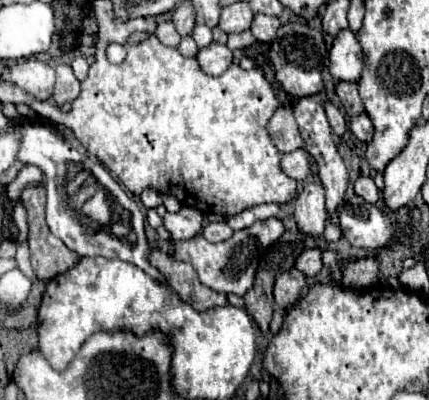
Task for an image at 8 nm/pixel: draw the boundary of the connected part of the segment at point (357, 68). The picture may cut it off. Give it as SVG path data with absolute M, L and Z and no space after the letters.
M345 28L341 30L329 52L329 72L337 82L357 82L363 70L363 50L355 34Z

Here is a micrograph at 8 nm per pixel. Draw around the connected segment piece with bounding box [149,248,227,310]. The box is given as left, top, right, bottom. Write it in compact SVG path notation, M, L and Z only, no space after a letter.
M153 248L149 250L149 262L155 266L167 280L167 284L195 310L209 310L213 306L225 306L227 298L221 292L215 292L203 286L191 264L171 258L169 254Z

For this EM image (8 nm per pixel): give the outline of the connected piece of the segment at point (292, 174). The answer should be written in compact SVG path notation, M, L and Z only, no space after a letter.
M303 148L283 154L281 170L293 180L305 180L309 176L309 154Z

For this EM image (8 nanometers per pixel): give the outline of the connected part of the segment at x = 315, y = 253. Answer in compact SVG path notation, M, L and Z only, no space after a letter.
M309 248L305 252L301 252L301 256L295 260L295 268L299 272L303 272L305 276L315 276L319 274L323 262L321 262L321 250L317 248Z

